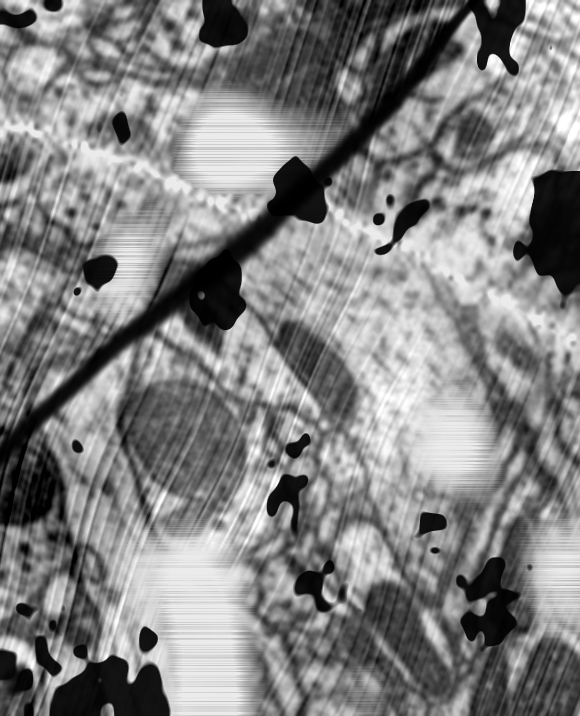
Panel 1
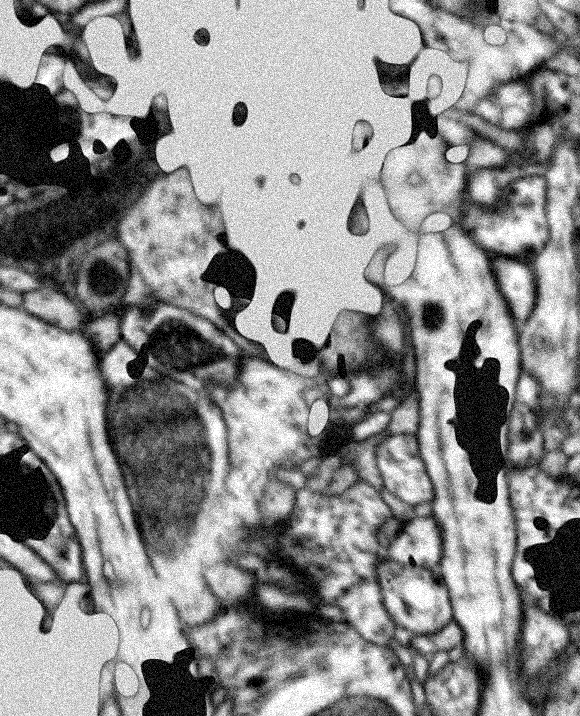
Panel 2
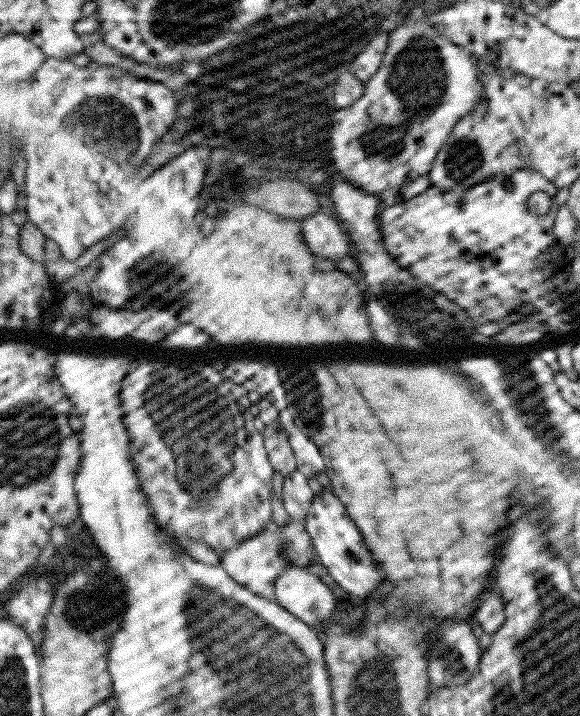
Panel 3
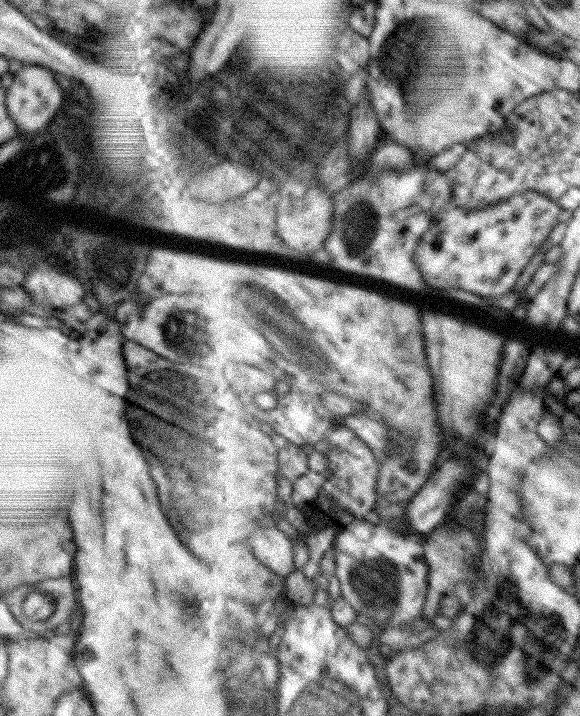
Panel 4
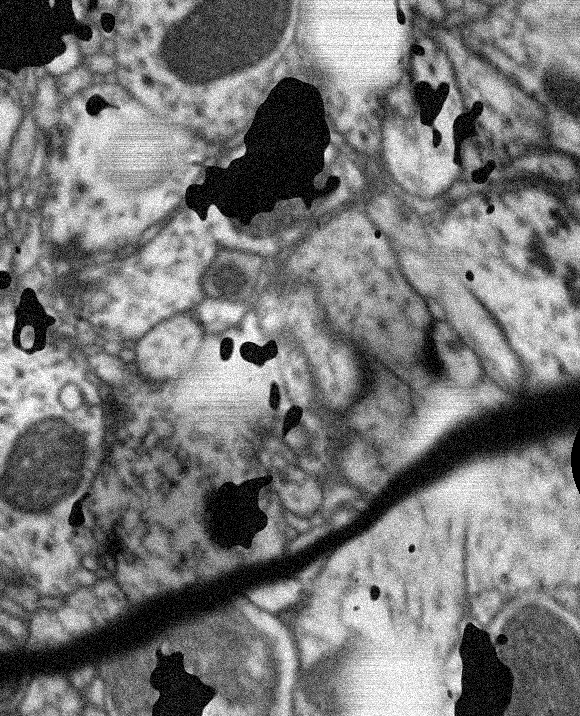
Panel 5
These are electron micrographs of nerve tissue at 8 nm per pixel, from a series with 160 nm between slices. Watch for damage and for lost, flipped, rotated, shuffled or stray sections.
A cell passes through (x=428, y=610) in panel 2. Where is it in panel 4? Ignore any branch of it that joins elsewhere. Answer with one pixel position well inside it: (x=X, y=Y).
(x=383, y=574)

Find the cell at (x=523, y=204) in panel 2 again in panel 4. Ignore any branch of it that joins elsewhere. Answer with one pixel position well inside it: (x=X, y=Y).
(x=487, y=248)

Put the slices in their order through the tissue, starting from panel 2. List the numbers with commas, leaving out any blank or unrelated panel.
2, 4, 1, 3, 5

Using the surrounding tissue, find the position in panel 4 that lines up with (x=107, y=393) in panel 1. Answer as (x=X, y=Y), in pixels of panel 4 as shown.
(x=117, y=394)

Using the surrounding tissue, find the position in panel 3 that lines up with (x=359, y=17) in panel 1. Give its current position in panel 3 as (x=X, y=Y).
(x=358, y=10)

